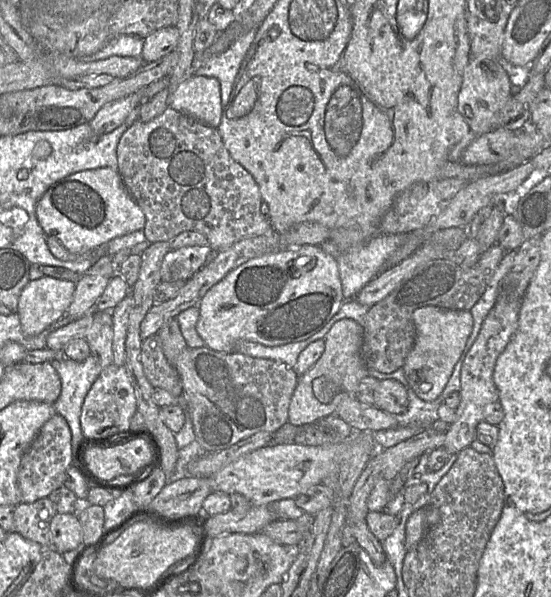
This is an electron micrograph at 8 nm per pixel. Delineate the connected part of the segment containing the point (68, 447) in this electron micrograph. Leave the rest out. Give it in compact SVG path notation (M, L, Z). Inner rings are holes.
M55 413L40 429L39 433L22 456L17 475L22 503L33 503L48 497L63 486L65 473L71 466L72 434L63 416Z

